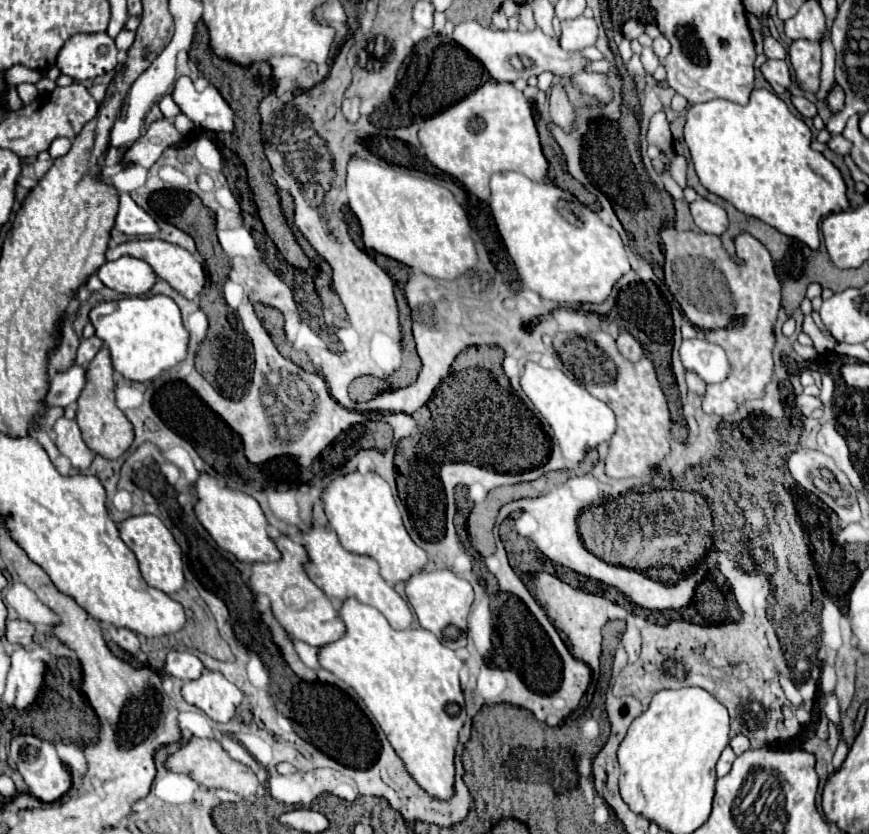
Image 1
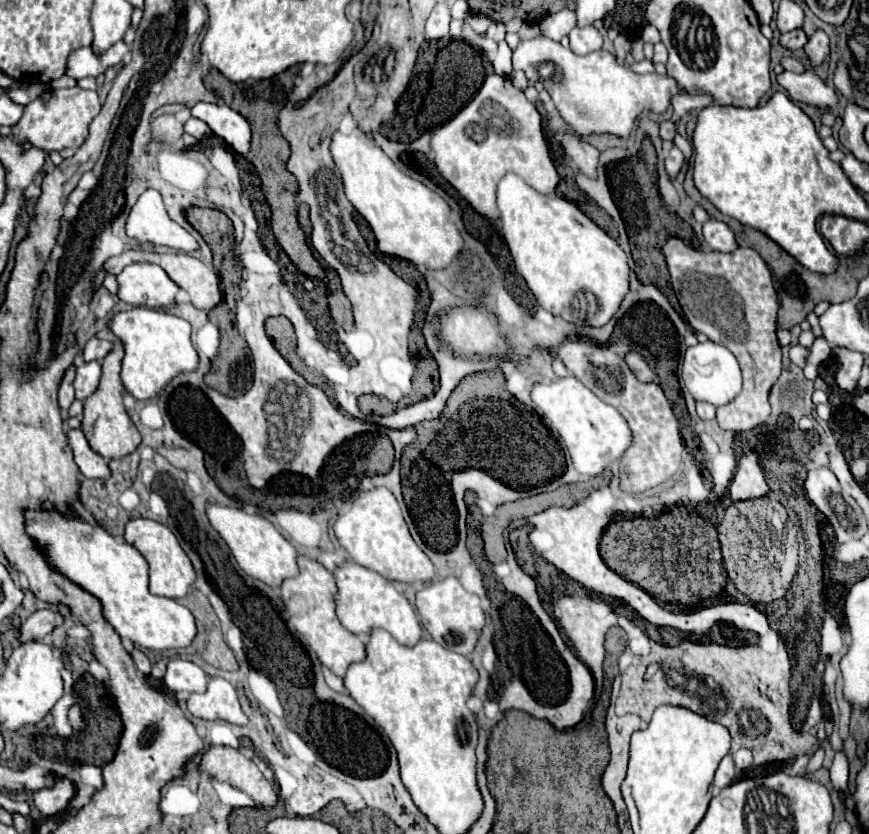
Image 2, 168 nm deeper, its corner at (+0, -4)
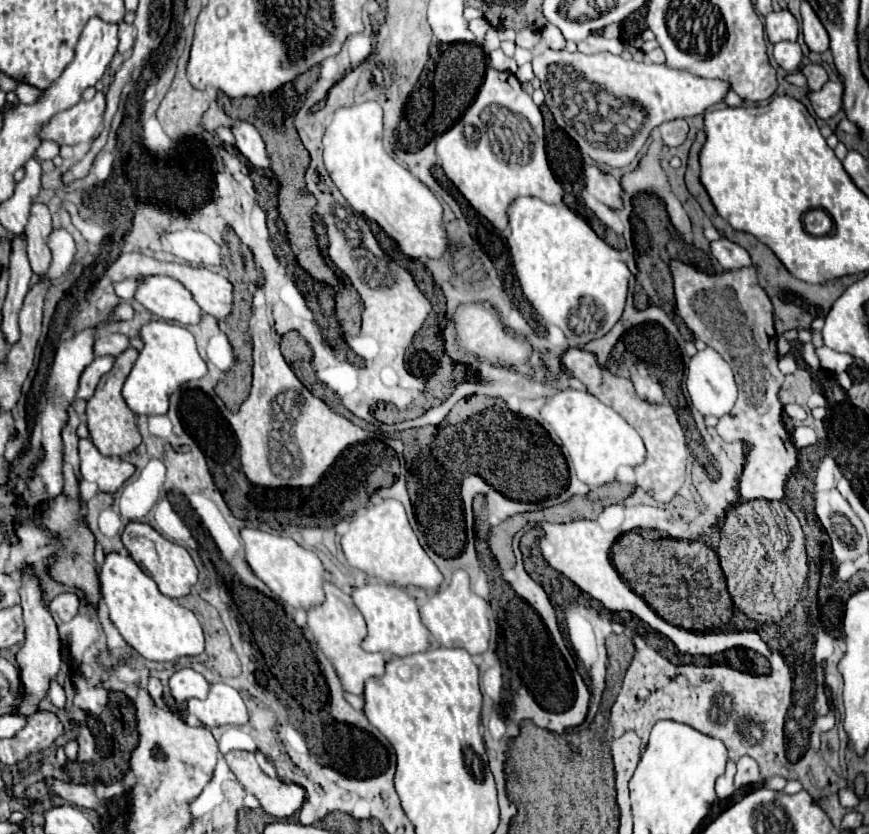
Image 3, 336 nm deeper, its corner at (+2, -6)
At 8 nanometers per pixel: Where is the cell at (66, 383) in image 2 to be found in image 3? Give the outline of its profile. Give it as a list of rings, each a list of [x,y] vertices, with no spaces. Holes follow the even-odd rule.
[[[68,408],[68,422],[66,428],[62,430],[62,442],[64,442],[64,462],[74,466],[74,474],[76,478],[80,478],[78,472],[78,436],[76,436],[76,428],[80,424],[78,414],[74,412],[74,408]]]

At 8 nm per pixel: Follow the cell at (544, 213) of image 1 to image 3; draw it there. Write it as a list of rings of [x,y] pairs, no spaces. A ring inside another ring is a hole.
[[[520,196],[508,208],[508,246],[512,254],[512,264],[520,280],[524,296],[530,300],[534,310],[550,322],[548,329],[562,331],[562,340],[568,336],[576,344],[586,344],[590,340],[602,338],[620,320],[626,294],[630,270],[620,258],[620,252],[608,246],[590,224],[574,214],[566,204],[546,204],[534,196]]]

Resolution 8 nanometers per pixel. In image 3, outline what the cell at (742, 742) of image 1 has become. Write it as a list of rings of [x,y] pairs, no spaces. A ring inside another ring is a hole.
[[[742,756],[742,758],[736,762],[736,766],[738,766],[738,772],[736,772],[736,778],[734,778],[736,788],[746,786],[746,784],[754,784],[754,782],[760,780],[760,776],[758,776],[758,764],[756,764],[754,758]]]

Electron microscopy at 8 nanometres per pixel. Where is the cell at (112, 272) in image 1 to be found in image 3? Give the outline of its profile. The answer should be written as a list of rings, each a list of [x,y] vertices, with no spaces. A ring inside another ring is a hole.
[[[138,276],[138,288],[134,300],[148,308],[154,316],[176,322],[182,326],[196,324],[200,320],[200,306],[192,294],[170,276]]]

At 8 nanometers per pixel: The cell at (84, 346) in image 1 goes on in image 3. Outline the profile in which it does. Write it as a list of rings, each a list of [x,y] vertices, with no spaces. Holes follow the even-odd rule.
[[[104,334],[94,342],[94,356],[118,356],[128,348],[128,338],[122,334]]]

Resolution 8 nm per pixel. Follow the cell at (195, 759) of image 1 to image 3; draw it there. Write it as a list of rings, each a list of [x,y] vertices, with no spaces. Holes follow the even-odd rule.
[[[228,752],[224,758],[244,790],[258,798],[264,812],[276,818],[288,818],[302,806],[304,788],[284,784],[278,778],[268,778],[252,752]]]

